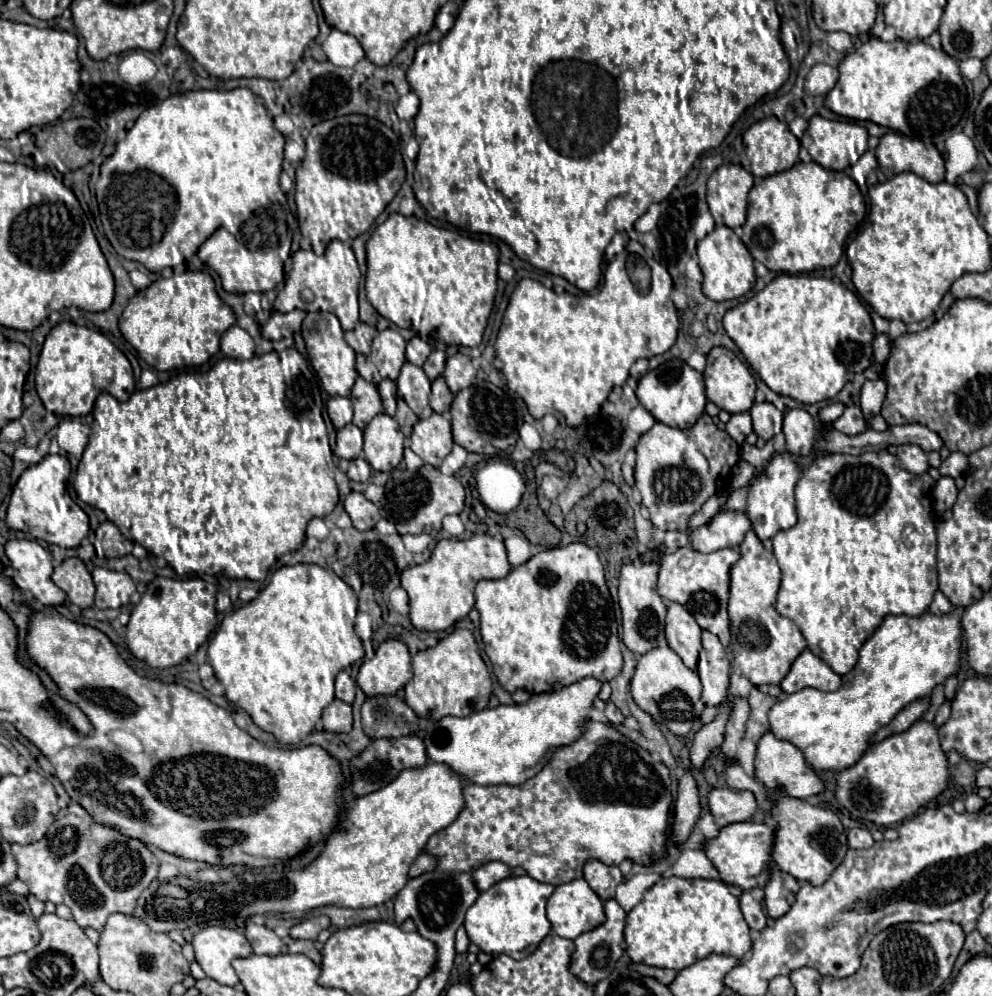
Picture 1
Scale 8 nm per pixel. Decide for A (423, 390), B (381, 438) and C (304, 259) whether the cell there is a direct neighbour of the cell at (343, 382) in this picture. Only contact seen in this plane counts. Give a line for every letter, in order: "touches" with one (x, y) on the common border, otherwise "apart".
A: apart
B: apart
C: touches (333, 314)

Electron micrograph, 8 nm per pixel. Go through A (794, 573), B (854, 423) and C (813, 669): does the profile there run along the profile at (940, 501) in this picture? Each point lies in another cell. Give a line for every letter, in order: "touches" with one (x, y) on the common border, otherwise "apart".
A: touches (932, 503)
B: apart
C: apart

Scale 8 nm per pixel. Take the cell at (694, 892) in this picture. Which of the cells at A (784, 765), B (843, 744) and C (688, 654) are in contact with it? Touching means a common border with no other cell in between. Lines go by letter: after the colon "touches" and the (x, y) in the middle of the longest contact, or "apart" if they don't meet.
A: apart
B: apart
C: apart

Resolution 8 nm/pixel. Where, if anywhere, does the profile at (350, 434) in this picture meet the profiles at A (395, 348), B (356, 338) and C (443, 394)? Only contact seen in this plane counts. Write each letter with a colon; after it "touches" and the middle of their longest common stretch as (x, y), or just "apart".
A: apart
B: apart
C: apart

